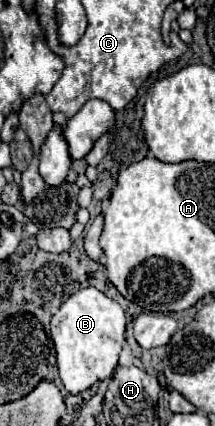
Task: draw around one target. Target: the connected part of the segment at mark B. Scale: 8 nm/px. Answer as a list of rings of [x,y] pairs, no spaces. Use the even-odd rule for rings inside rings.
[[[96,287],[80,289],[70,295],[52,317],[50,335],[56,345],[56,365],[68,393],[76,395],[94,383],[112,375],[124,345],[126,315],[124,309]]]

